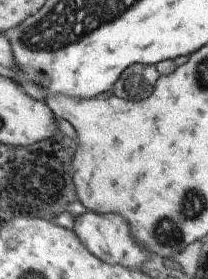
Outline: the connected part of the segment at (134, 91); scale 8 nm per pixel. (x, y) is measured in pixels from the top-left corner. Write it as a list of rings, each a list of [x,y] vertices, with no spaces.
[[[133,65],[124,69],[118,80],[111,86],[110,90],[116,98],[128,100],[134,96],[146,97],[151,92],[151,86],[159,75],[153,65]]]

